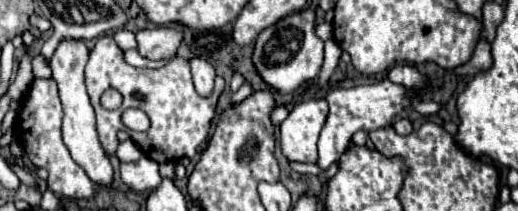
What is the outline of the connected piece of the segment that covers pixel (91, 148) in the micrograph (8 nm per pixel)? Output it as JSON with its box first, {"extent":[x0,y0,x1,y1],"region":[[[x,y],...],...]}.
{"extent":[52,40,114,188],"region":[[[62,40],[52,56],[52,78],[58,84],[58,96],[62,100],[62,108],[64,108],[64,124],[62,124],[62,136],[64,136],[64,144],[68,146],[72,158],[84,168],[84,172],[88,174],[88,178],[92,182],[96,182],[98,186],[110,188],[114,182],[114,168],[98,140],[98,132],[96,132],[96,118],[94,118],[94,108],[90,104],[90,98],[86,94],[86,86],[84,86],[84,66],[88,62],[88,48],[84,46],[84,42],[80,40]]]}

